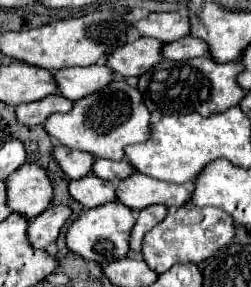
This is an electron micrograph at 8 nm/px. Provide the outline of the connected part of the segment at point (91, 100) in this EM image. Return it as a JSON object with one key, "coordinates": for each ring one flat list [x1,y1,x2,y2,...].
{"coordinates":[[114,79,108,87,74,101,72,111,54,113,44,121,44,129,58,143,92,153,102,159,122,161,124,147,134,143,144,143,150,133,150,111,142,101,142,93,136,87,130,87,124,79]]}

